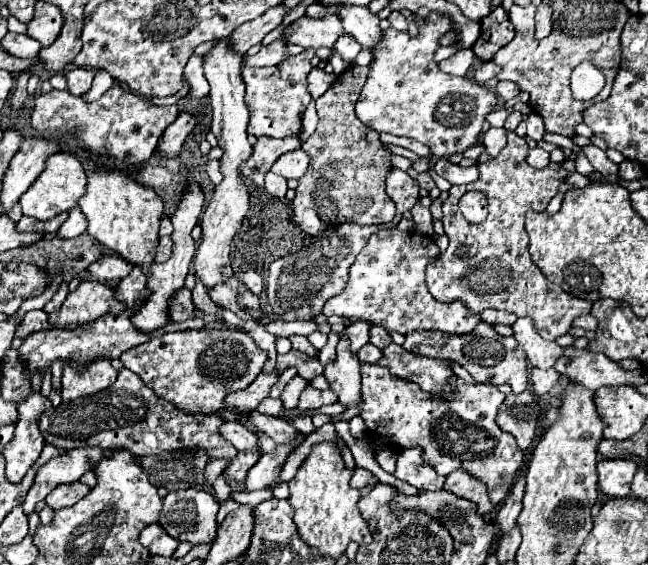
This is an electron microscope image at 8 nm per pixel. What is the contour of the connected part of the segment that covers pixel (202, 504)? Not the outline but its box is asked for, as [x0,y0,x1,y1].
[159,489,217,547]

